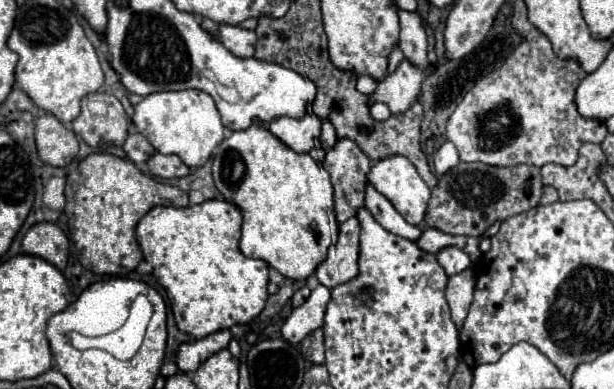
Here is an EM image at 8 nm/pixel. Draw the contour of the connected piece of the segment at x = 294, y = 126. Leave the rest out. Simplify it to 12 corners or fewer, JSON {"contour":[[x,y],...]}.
{"contour":[[277,118],[269,132],[295,152],[319,146],[321,120]]}

